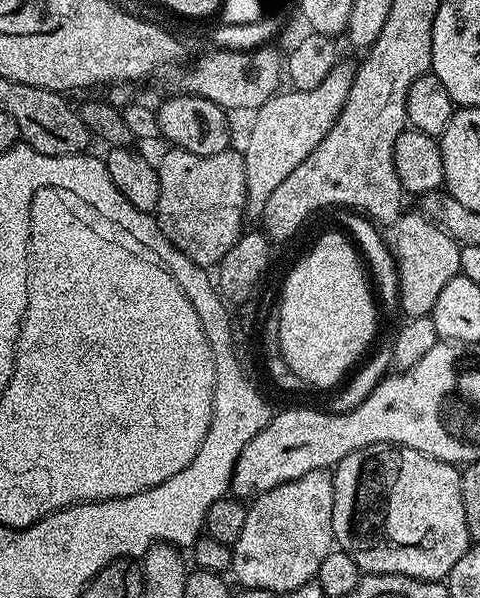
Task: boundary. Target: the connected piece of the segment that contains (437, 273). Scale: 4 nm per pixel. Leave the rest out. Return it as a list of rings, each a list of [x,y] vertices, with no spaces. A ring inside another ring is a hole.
[[[420,211],[402,212],[401,216],[393,222],[391,226],[393,239],[391,237],[391,248],[396,258],[398,269],[398,283],[400,285],[399,309],[405,312],[406,318],[427,317],[432,314],[435,307],[435,299],[439,299],[439,294],[443,292],[443,287],[451,283],[451,279],[461,272],[459,267],[459,251],[461,246],[451,235],[444,233],[435,223],[431,223]]]

